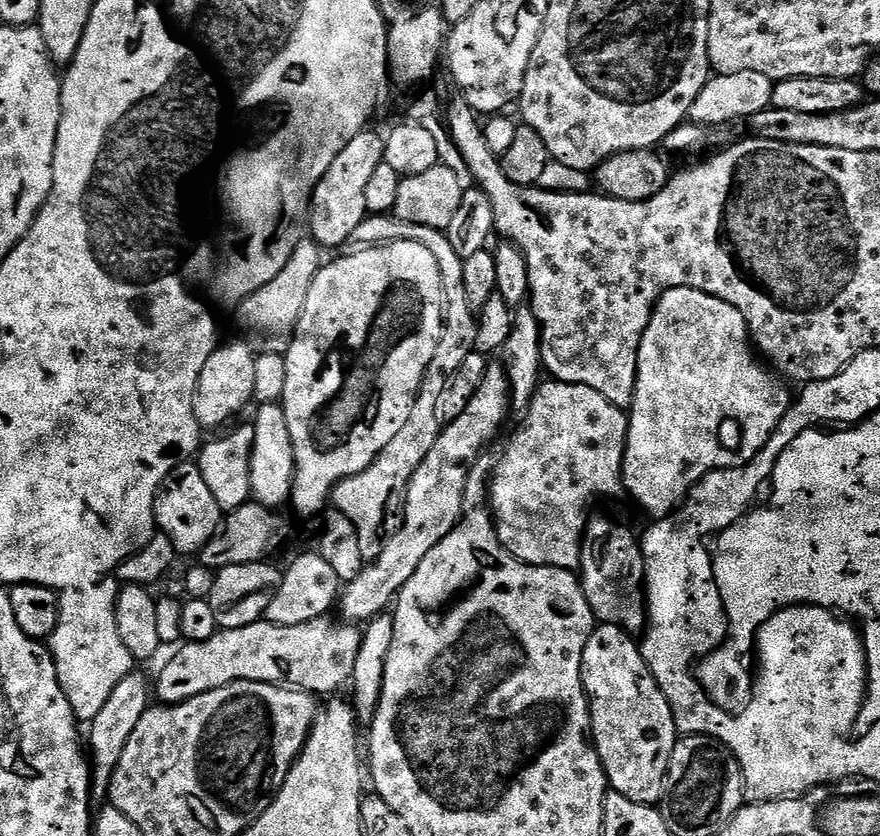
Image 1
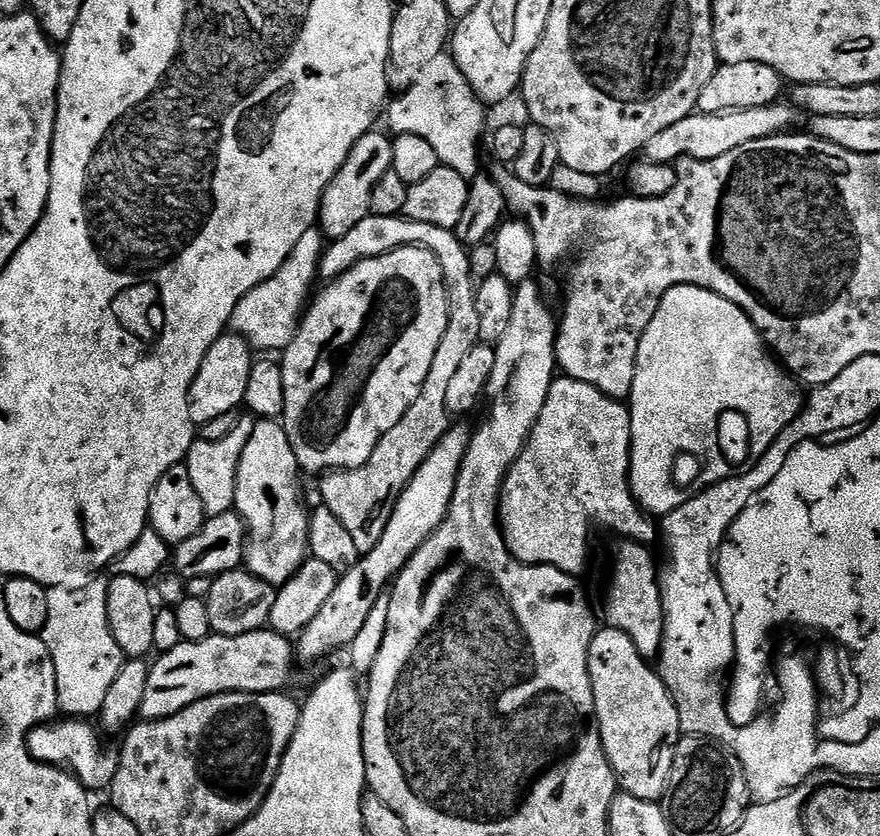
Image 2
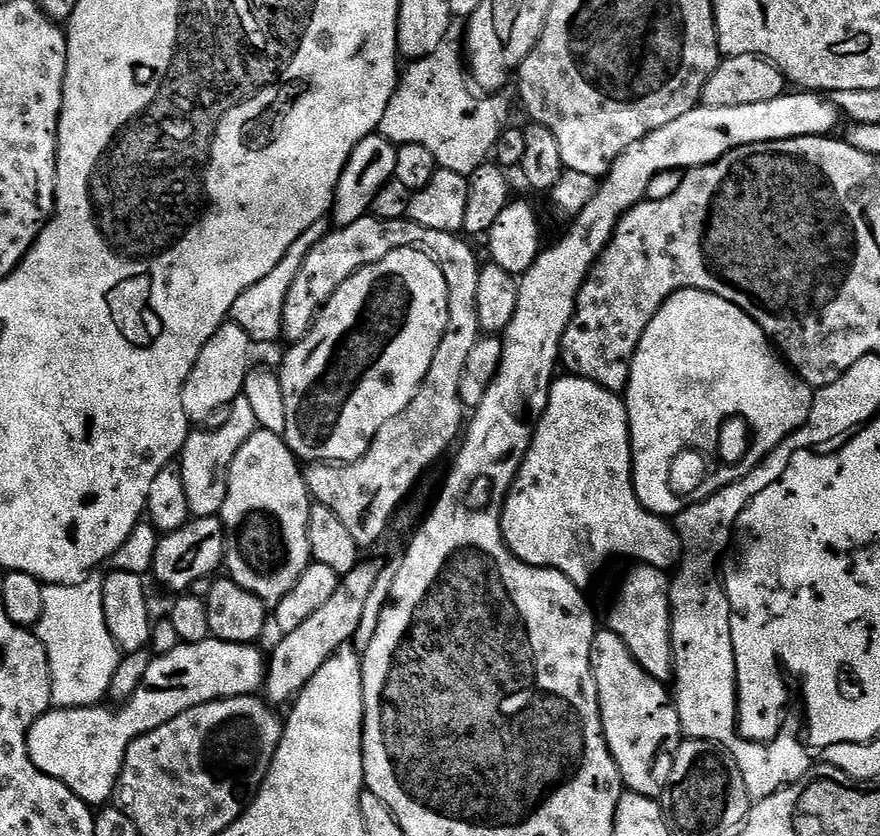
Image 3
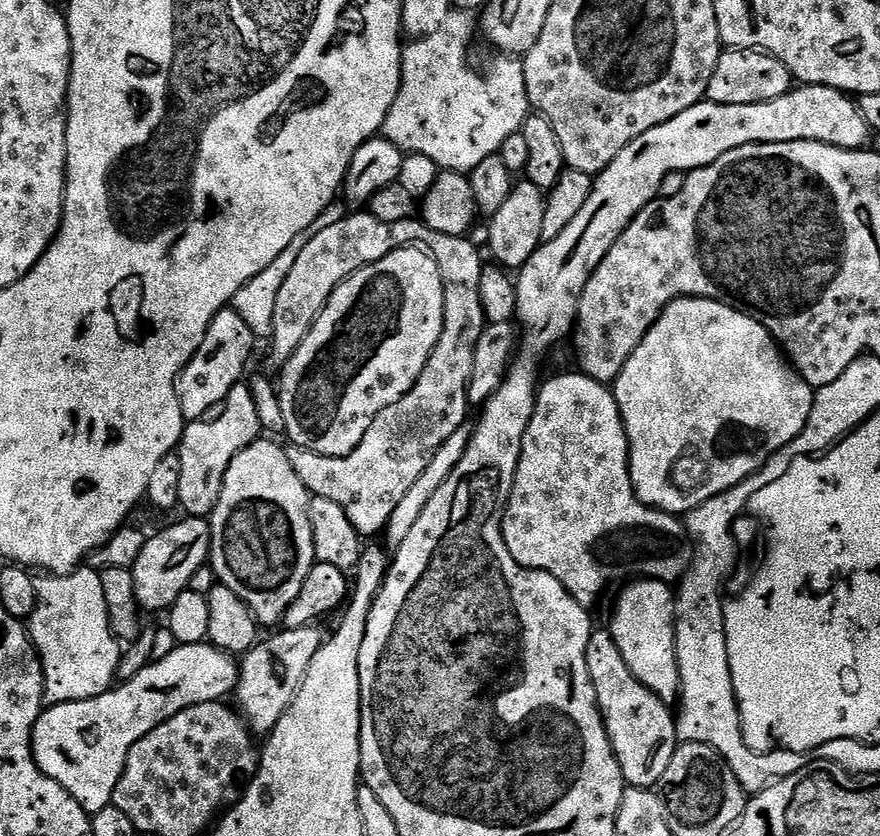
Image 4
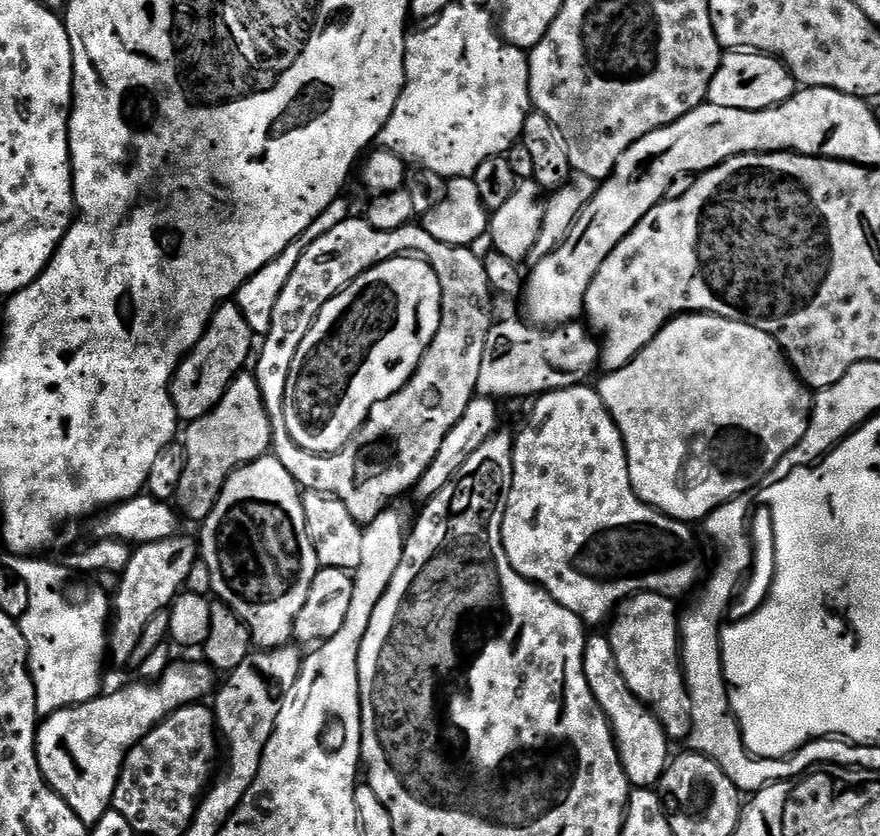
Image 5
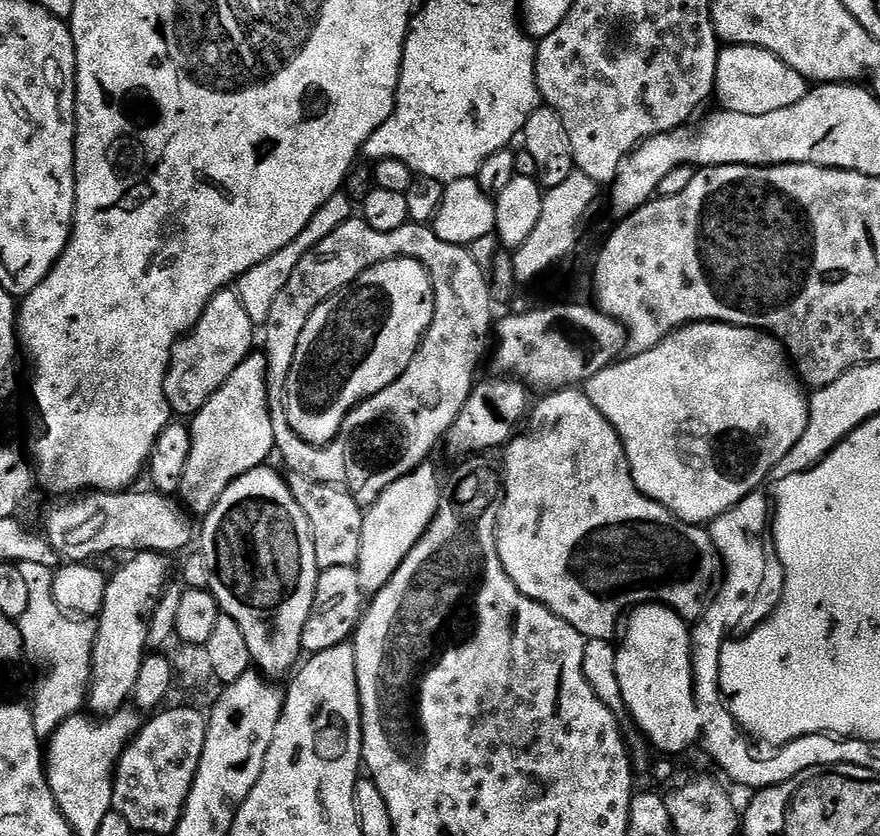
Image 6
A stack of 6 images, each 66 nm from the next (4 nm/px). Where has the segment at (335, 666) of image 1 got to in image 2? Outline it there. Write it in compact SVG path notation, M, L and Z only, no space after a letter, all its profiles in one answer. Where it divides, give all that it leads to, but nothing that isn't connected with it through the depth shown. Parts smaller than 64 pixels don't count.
M261 630L237 636L210 635L204 640L185 640L174 650L161 652L150 667L150 678L146 678L146 695L142 697L140 716L145 721L161 720L167 716L178 714L178 710L186 710L194 702L202 698L210 698L214 694L227 692L279 692L285 686L288 675L292 672L292 656L294 660L294 644L287 636L280 636L271 630Z

